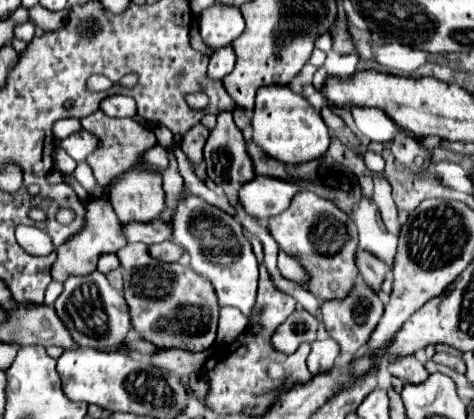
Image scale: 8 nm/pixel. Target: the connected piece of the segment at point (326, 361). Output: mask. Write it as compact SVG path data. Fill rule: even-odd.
M332 338L316 340L312 344L312 352L308 356L308 368L310 368L310 372L316 376L316 374L332 370L334 364L336 364L338 354L340 354L340 346L338 346L336 340L332 340Z

